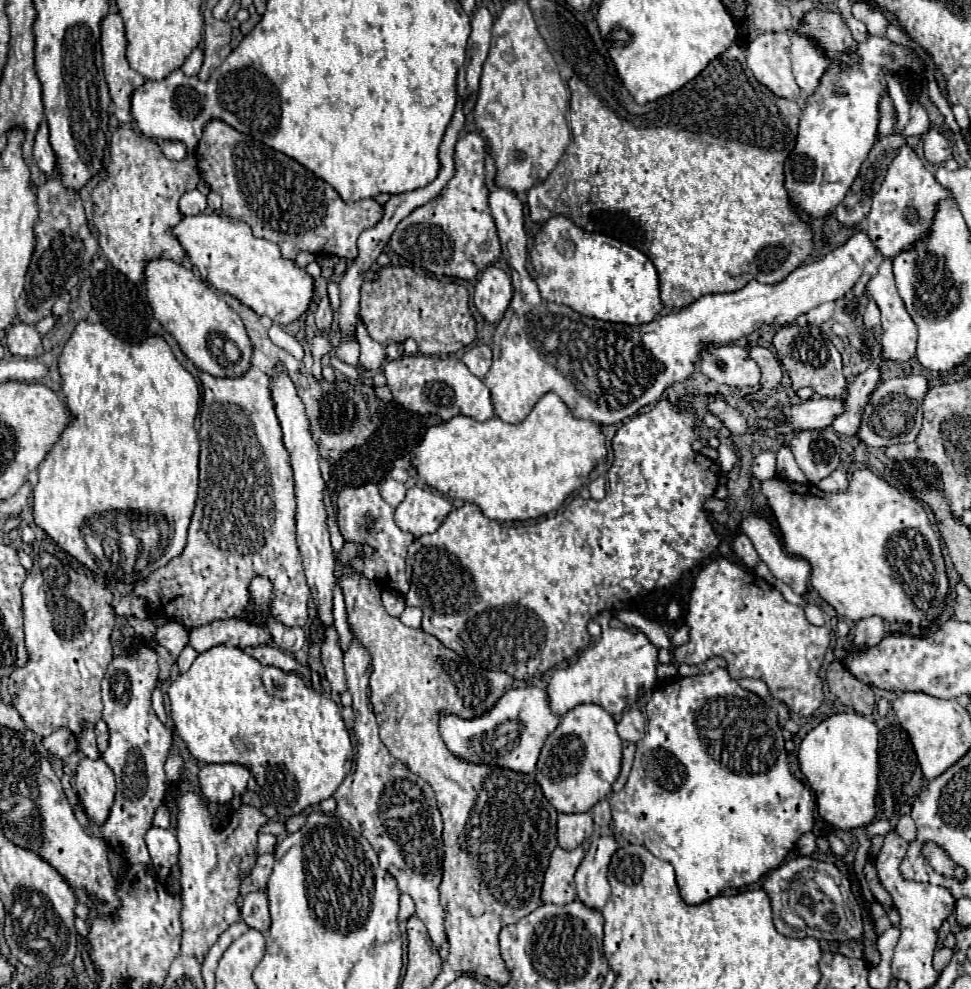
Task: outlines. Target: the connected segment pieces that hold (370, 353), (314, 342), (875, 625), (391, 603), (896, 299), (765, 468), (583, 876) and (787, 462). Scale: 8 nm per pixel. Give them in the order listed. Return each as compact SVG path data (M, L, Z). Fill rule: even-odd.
M359 321L359 325L357 325L357 341L361 345L361 357L359 357L361 367L365 367L367 371L379 371L383 367L383 363L387 361L385 347L367 335L363 321Z
M318 333L311 340L310 349L314 359L313 375L315 375L317 379L323 379L323 377L321 377L321 357L333 349L327 334Z
M867 617L857 621L855 625L855 635L853 635L853 643L855 647L873 647L883 639L883 629L885 629L885 621L881 621L881 617Z
M383 591L381 593L381 599L383 599L383 605L385 605L385 611L393 617L401 617L403 609L405 609L405 599L401 593L397 591Z
M883 259L883 263L879 265L879 273L875 277L869 279L867 287L865 287L865 295L877 303L879 311L881 311L881 357L883 361L909 361L915 355L915 345L917 345L917 327L913 323L913 319L909 317L897 287L895 287L895 277L891 271L891 259Z
M763 451L761 455L757 455L747 473L751 479L759 481L775 477L775 451Z
M599 837L591 841L585 859L581 861L575 883L577 883L577 899L591 909L601 911L611 895L611 887L607 881L607 867L611 855L617 851L619 843L613 837Z
M787 447L781 449L781 453L777 453L777 469L779 469L781 475L785 475L793 483L807 483L805 475L797 467L797 463L795 463L791 451L787 451Z

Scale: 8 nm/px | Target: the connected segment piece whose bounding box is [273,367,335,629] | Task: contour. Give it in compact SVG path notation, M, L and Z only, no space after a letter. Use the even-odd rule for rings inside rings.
M277 367L275 379L273 379L273 401L275 411L283 429L283 443L291 453L291 467L295 473L295 495L297 495L297 545L303 557L303 569L305 579L311 589L311 597L317 605L319 619L323 623L323 629L333 625L333 591L335 591L335 555L329 543L329 531L327 531L327 513L323 505L323 477L319 471L319 451L309 431L309 421L305 417L305 407L301 399L297 397L297 391L287 377L287 373Z

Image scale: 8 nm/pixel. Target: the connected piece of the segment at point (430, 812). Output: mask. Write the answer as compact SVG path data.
M353 639L345 655L345 675L349 693L353 695L355 713L355 737L357 737L357 761L353 773L345 777L339 789L333 793L337 801L335 817L345 819L359 831L373 847L379 857L379 865L393 875L401 893L413 897L417 905L417 917L429 929L433 943L443 951L447 941L443 917L445 911L439 905L439 883L443 863L443 841L441 841L441 815L437 809L435 793L431 785L409 771L409 767L395 759L379 739L379 725L373 711L369 709L369 673L371 657L367 649Z

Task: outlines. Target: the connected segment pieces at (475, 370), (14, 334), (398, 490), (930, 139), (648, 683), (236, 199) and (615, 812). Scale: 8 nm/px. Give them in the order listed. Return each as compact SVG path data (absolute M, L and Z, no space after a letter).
M475 345L471 349L467 349L461 357L461 361L469 367L469 371L473 375L477 375L479 379L483 379L491 367L491 347L487 345Z
M13 323L11 329L7 331L7 349L15 357L27 357L27 359L39 357L43 353L41 335L31 325Z
M385 479L385 481L381 483L381 497L383 497L391 507L397 507L397 505L405 499L405 493L407 493L405 485L399 483L399 481L395 481L395 479Z
M929 131L923 141L923 155L929 165L941 165L949 155L947 139L939 131Z
M603 627L601 639L587 647L575 663L553 671L547 683L549 707L557 717L563 717L569 709L581 703L595 703L609 715L623 713L637 701L639 695L657 685L657 663L657 647L653 647L643 633Z
M217 119L205 125L195 157L201 177L223 199L223 215L245 221L255 237L279 245L285 259L295 259L299 251L309 251L353 261L357 257L357 237L373 227L383 213L375 199L345 203L329 183L295 159Z
M715 669L711 673L701 673L695 677L679 677L659 689L655 689L653 697L645 705L647 713L647 733L641 741L635 743L635 761L633 769L629 773L629 779L621 793L613 793L607 801L611 805L611 831L623 835L629 843L647 847L655 857L669 861L677 873L677 885L681 891L681 897L689 905L699 905L711 897L717 897L725 889L745 887L755 881L759 881L763 875L767 875L771 869L779 867L789 851L796 848L797 841L803 833L813 829L813 795L811 791L797 781L789 771L787 751L785 751L785 739L781 733L781 725L777 719L777 711L773 705L763 701L759 695L743 689L735 679L729 677L725 669Z

